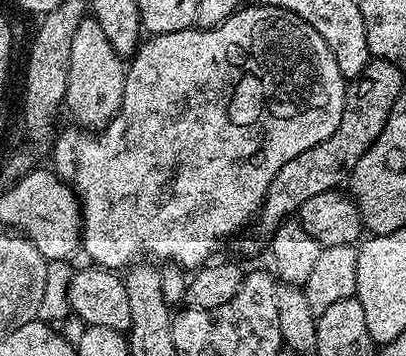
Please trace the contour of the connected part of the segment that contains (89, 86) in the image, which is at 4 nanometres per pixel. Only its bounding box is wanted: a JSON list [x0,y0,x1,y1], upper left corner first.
[64,17,127,129]

